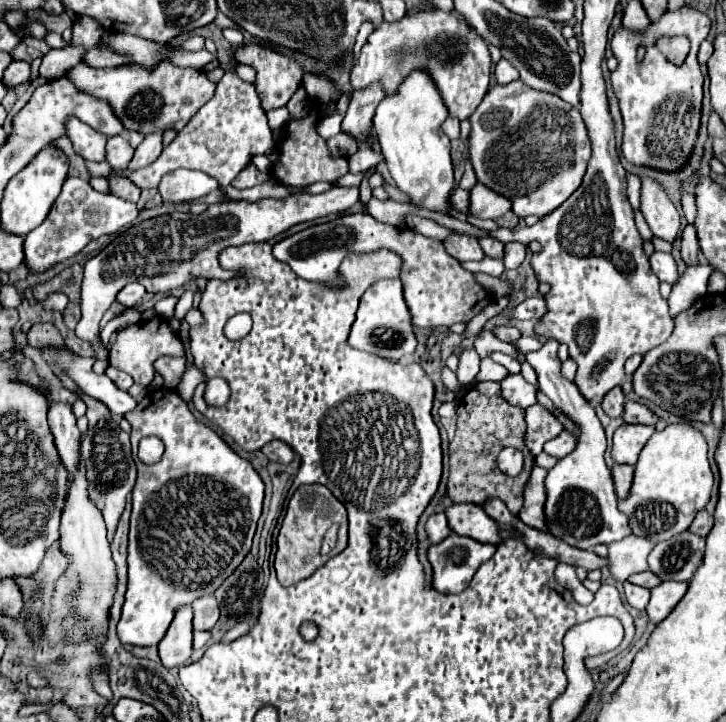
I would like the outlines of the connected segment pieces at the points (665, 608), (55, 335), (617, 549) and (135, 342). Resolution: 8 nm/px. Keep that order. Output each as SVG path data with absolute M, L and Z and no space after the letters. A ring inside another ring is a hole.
M661 582L651 590L651 600L647 606L647 616L651 622L661 622L667 614L677 606L677 602L685 596L689 584L687 582Z
M43 322L43 324L35 324L31 330L29 330L29 344L37 344L39 348L67 348L59 330L55 328L53 322Z
M627 536L609 546L609 570L615 580L625 582L631 574L647 570L647 556L655 548L655 542L643 536Z
M155 318L155 320L147 320L147 322L141 322L141 324L133 324L125 330L119 332L115 344L111 346L109 350L109 362L111 366L127 372L133 376L133 380L141 386L147 386L151 380L153 380L153 374L155 374L155 360L159 356L185 356L185 350L183 350L183 344L181 340L173 334L173 330L169 328L167 320L163 318Z

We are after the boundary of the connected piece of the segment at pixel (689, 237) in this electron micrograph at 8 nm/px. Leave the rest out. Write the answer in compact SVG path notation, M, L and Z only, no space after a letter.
M689 224L683 234L681 234L681 256L687 266L699 266L699 242L697 242L697 232Z

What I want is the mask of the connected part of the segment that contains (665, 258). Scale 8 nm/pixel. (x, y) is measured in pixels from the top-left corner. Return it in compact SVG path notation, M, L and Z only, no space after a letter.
M655 252L655 254L649 258L649 262L651 262L651 268L653 268L653 272L657 274L657 278L659 278L661 282L667 282L667 284L671 284L671 286L677 284L679 272L677 272L677 264L675 264L675 260L673 260L671 254Z

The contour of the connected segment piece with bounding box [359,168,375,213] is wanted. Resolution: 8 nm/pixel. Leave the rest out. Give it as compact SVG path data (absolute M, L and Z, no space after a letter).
M371 168L371 170L367 170L367 172L365 172L365 176L363 176L363 180L360 184L360 201L363 204L363 211L368 213L367 211L367 202L369 202L369 200L372 197L372 189L369 186L368 183L368 179L370 178L371 174L373 174L373 172L375 172L375 170L373 170L373 168Z

